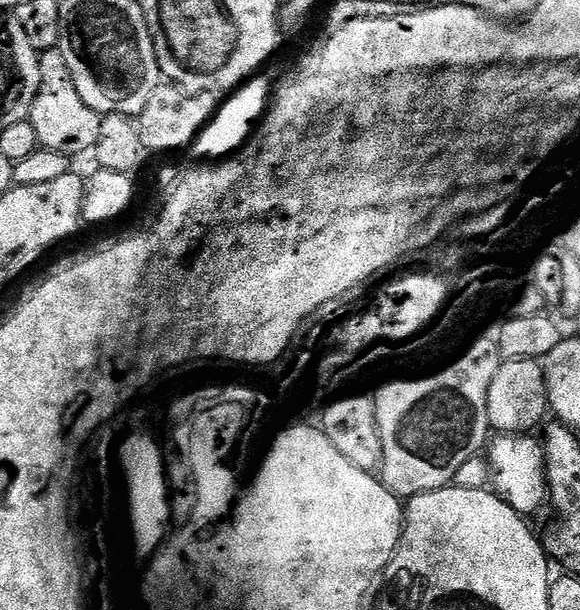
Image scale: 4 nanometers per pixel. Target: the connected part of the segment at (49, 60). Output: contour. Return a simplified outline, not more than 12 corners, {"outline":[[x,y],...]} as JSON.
{"outline":[[59,47],[39,53],[26,118],[37,145],[95,145],[100,116],[74,90]]}

